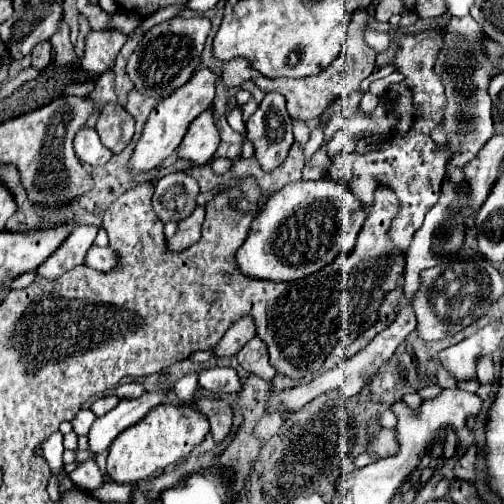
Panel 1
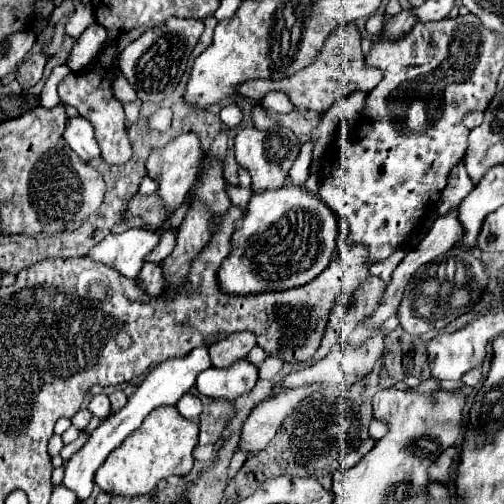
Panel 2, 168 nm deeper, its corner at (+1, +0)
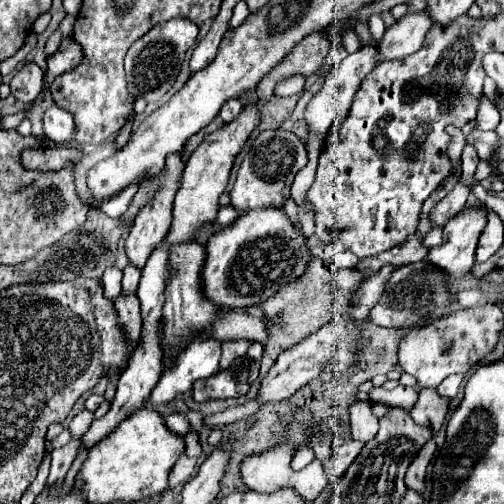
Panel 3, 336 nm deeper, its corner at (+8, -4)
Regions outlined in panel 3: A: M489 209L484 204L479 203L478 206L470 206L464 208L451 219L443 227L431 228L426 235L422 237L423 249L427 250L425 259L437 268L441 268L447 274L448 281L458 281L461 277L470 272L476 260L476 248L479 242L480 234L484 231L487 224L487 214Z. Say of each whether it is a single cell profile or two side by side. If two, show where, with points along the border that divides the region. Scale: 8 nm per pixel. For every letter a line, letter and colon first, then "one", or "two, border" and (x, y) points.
A: two, border (443, 227), (441, 242), (427, 251)

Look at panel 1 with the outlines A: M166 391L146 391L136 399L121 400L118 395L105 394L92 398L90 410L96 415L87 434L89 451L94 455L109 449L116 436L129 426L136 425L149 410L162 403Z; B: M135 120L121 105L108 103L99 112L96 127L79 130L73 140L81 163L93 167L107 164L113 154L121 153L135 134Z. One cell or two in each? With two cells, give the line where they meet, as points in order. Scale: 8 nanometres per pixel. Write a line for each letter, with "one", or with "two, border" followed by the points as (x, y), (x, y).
A: two, border (120, 399), (114, 407), (97, 417)
B: two, border (95, 128), (94, 130), (100, 141), (113, 153)

